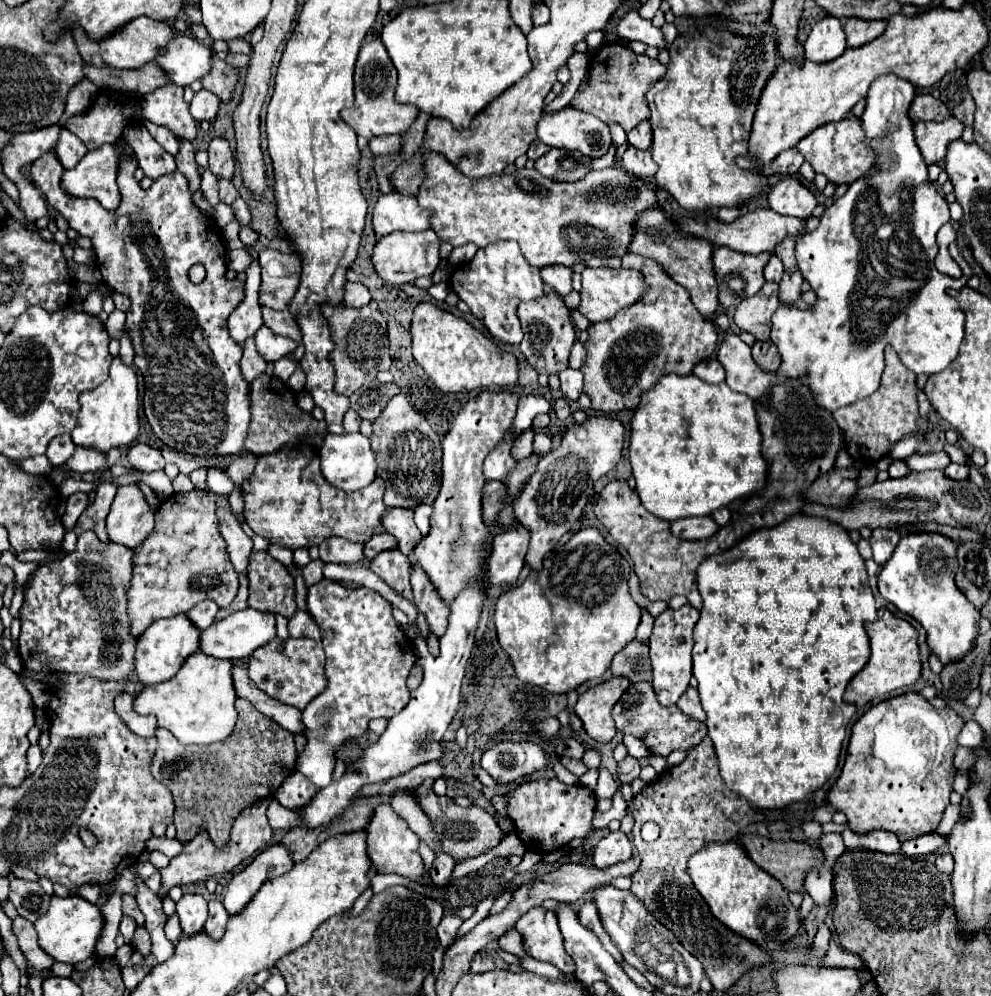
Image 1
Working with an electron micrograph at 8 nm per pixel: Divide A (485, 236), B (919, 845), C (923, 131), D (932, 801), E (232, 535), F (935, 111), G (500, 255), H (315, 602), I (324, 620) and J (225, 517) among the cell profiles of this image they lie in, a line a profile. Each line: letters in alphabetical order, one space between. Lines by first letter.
A
B
C
D
E J
F
G
H I

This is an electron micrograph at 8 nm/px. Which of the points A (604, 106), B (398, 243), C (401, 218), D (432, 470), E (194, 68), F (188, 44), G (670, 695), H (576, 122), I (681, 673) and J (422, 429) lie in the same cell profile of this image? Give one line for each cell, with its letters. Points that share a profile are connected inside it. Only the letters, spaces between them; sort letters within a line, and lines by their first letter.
A
B
C
D J
E F
G I
H

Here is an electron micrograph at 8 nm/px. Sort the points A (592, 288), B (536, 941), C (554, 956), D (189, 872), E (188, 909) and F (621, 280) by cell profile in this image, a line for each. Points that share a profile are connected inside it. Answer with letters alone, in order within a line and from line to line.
A F
B C
D
E

